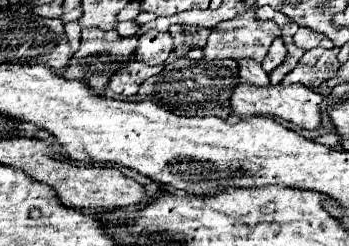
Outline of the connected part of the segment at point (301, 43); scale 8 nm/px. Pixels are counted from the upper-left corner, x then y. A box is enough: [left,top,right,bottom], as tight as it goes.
[293,27,333,51]

